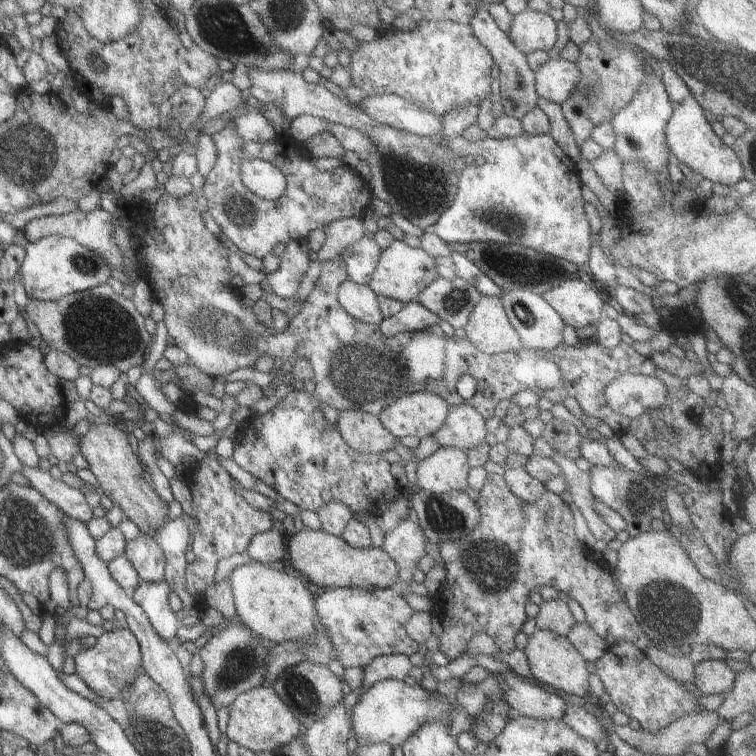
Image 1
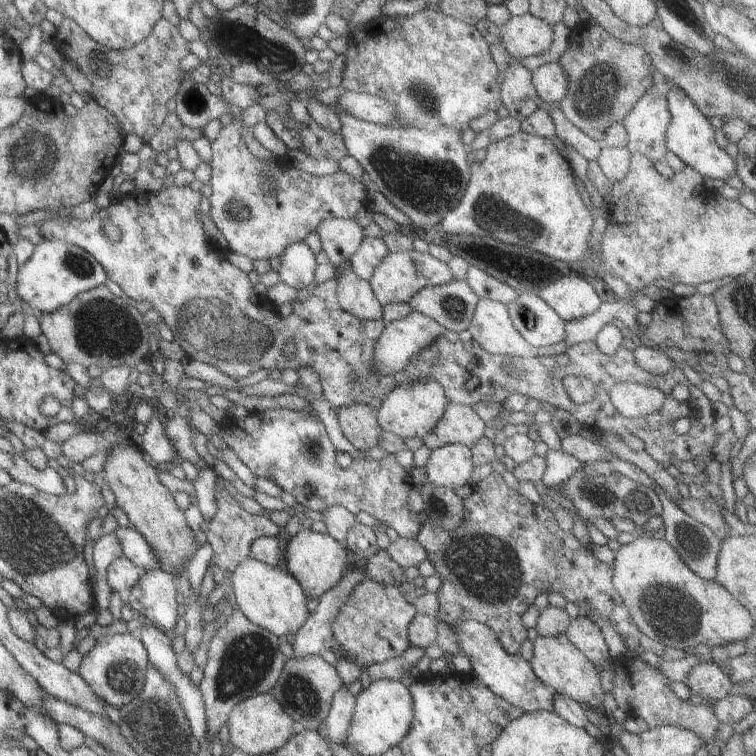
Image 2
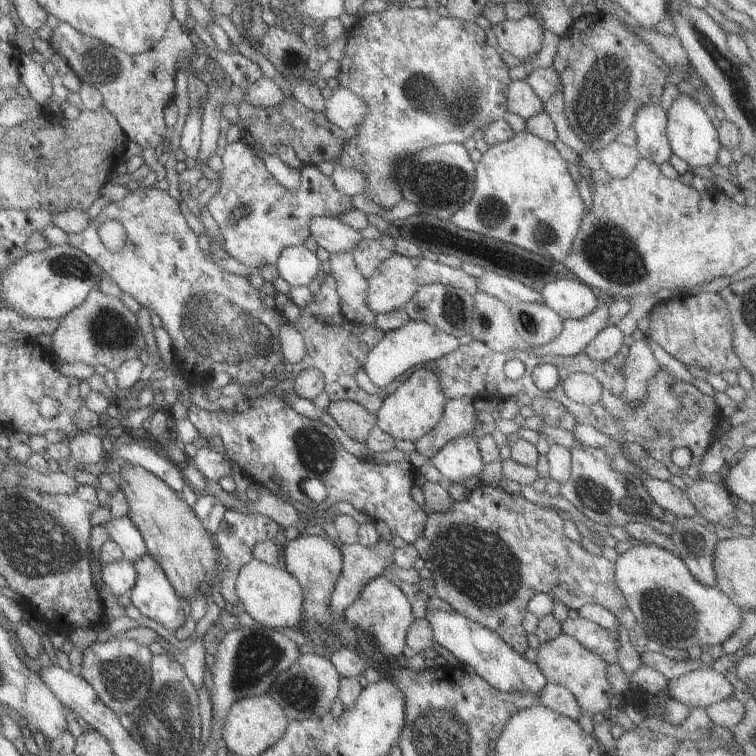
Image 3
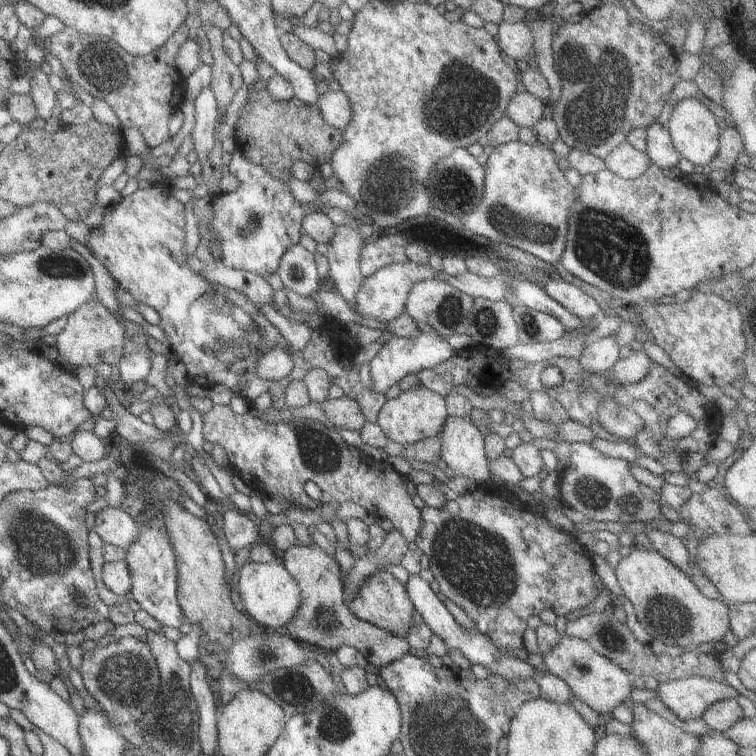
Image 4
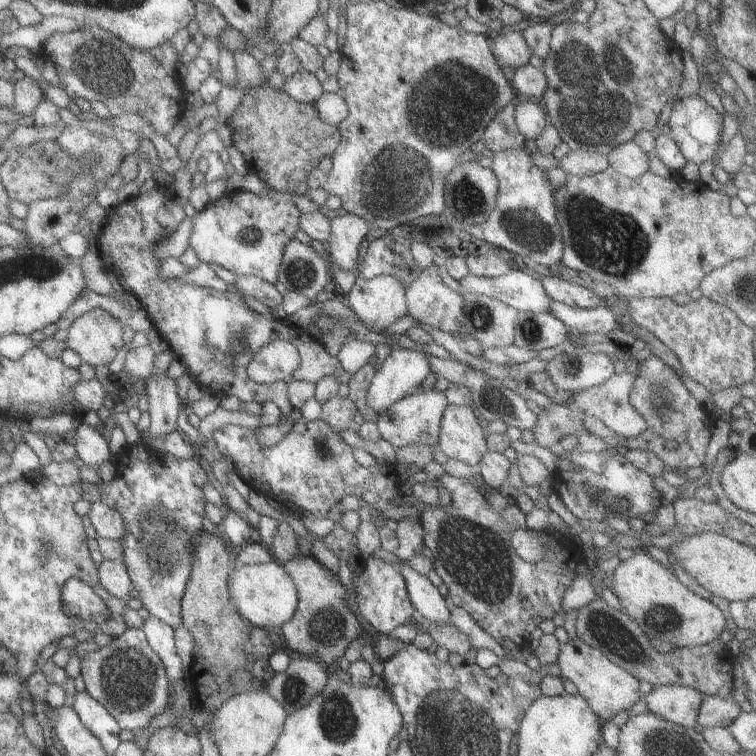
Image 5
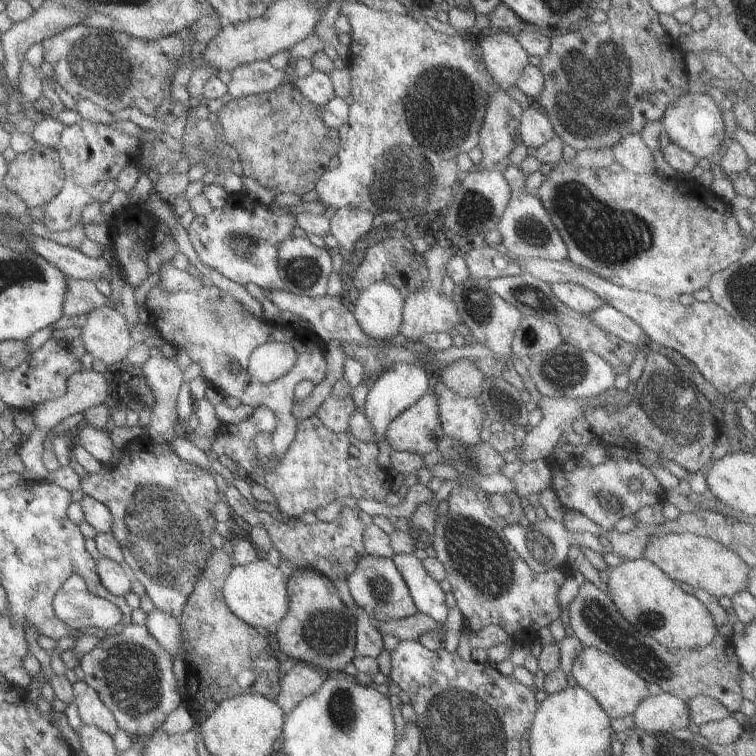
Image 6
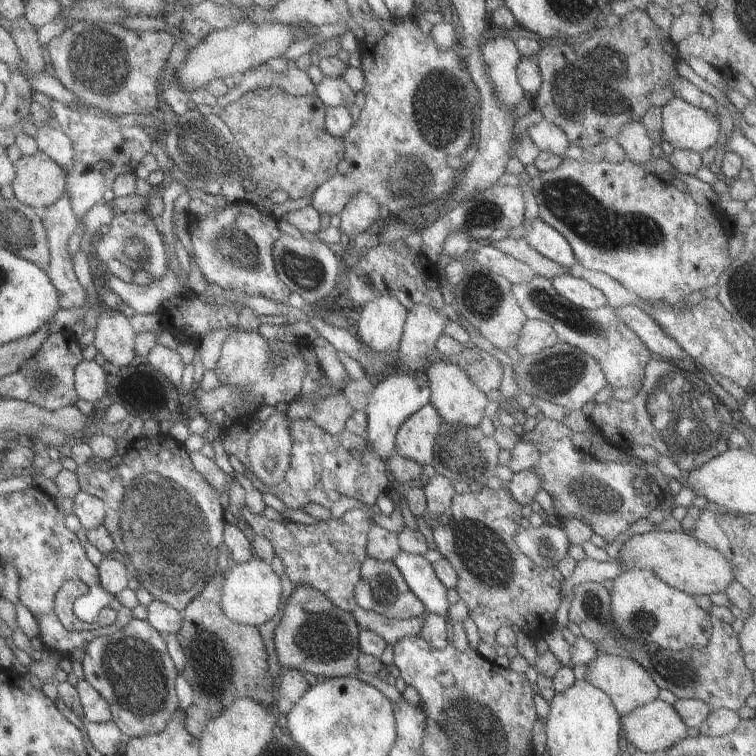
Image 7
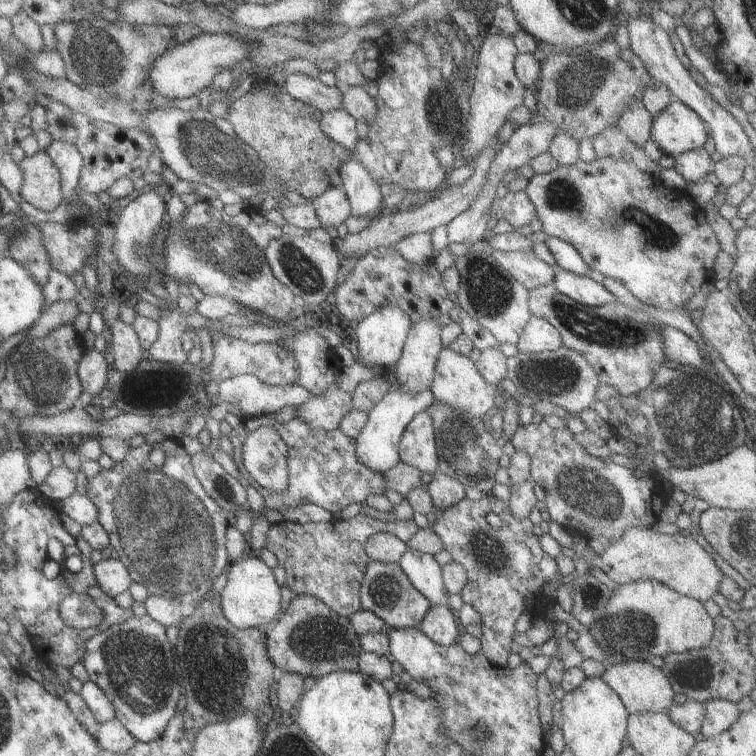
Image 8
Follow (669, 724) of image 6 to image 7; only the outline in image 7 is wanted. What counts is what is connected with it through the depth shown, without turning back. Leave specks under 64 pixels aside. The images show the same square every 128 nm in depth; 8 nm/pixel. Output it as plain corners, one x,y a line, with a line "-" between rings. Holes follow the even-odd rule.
658,698
621,715
620,725
626,742
644,753
665,751
687,736
675,709

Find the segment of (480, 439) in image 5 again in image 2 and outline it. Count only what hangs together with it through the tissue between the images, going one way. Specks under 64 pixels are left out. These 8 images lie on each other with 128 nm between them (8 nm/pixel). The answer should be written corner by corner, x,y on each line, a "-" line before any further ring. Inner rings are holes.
451,443
432,450
425,461
426,483
453,490
470,483
474,469
470,447

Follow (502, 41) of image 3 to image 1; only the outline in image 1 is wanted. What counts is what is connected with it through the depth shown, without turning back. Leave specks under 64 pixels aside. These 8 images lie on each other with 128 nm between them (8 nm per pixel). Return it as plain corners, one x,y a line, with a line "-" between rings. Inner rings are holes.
529,9
512,15
506,32
513,46
522,53
549,50
555,44
555,21
547,13

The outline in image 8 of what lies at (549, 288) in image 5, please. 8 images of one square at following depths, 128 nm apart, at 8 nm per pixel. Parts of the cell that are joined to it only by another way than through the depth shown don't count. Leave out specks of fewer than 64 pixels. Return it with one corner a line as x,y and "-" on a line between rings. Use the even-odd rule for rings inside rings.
563,269
557,271
551,286
559,294
588,307
617,301
601,283

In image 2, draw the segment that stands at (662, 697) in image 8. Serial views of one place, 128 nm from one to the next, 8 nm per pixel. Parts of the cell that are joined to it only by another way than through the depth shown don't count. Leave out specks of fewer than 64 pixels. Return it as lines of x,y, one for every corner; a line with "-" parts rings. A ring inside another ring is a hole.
564,633
550,637
537,636
533,645
533,655
529,661
534,675
555,693
575,700
583,707
601,710
603,691
599,687
599,667
589,662
579,650
567,640

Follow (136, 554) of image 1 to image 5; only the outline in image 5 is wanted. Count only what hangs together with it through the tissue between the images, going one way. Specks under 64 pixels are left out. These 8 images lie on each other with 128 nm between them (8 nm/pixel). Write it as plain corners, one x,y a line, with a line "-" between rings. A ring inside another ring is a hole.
95,501
90,504
87,511
97,537
104,539
120,540
124,533
124,521
117,510
108,507
103,502

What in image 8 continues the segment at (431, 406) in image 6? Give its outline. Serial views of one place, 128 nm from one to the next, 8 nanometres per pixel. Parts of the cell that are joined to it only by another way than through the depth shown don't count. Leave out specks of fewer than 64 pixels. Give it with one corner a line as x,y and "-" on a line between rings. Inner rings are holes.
423,410
411,417
398,442
398,460
432,474
438,467
432,420

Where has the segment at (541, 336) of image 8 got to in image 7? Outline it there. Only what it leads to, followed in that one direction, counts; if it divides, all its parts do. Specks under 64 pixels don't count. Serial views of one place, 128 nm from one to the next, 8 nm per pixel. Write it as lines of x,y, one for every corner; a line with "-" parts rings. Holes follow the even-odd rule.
525,319
519,331
515,348
520,355
534,355
558,342
556,332
539,319

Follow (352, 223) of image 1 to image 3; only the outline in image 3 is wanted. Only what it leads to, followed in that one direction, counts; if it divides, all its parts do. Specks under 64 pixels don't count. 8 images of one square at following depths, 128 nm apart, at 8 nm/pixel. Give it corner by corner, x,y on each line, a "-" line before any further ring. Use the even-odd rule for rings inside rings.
315,217
309,222
309,233
318,247
329,254
351,252
360,240
359,231
342,223
337,217

